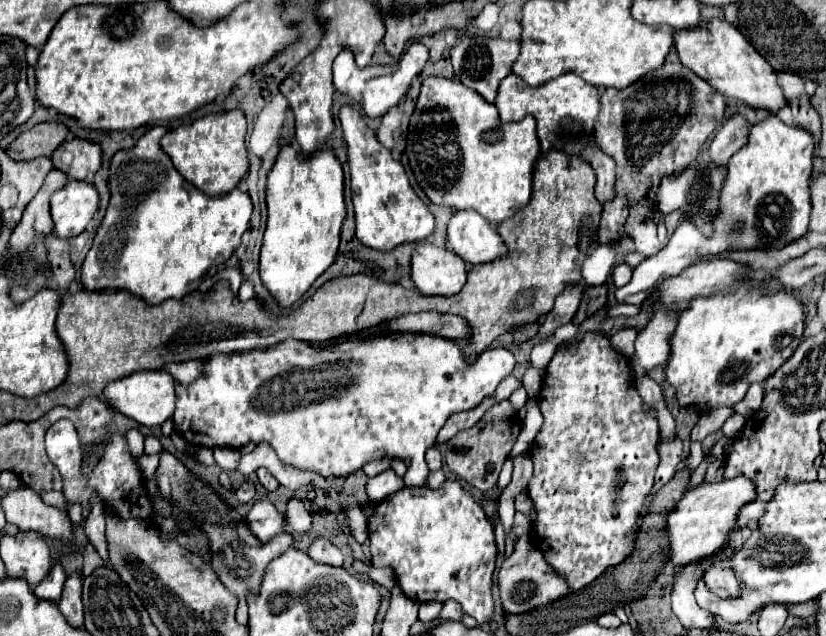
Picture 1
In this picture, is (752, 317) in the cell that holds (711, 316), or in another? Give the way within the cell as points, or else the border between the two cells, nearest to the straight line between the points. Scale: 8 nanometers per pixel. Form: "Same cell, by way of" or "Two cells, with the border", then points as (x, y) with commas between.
Same cell, by way of (752, 320)

